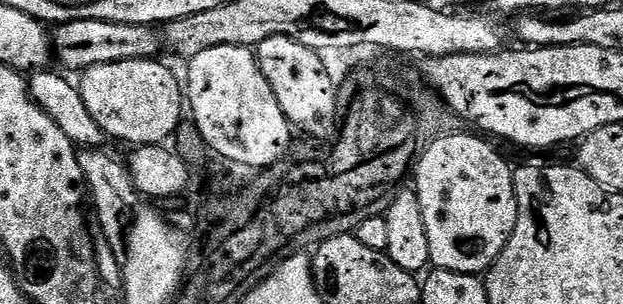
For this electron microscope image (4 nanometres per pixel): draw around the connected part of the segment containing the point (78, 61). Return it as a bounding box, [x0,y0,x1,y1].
[53,21,161,71]

